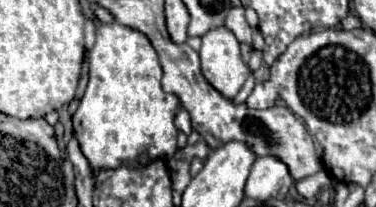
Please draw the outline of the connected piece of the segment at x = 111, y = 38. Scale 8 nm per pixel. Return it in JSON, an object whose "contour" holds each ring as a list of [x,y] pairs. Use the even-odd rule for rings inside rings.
{"contour":[[[119,22],[99,24],[97,40],[89,54],[89,84],[73,114],[75,138],[93,170],[119,168],[121,162],[149,152],[151,160],[169,160],[177,152],[173,118],[179,100],[161,88],[163,70],[149,38]]]}

